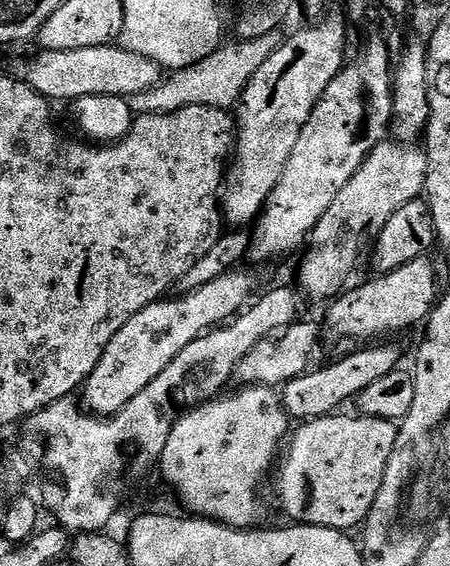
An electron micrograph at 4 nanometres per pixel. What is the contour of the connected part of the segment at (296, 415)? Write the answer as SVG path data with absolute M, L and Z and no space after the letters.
M385 344L372 345L375 347L371 350L359 348L355 354L349 354L346 358L331 363L330 366L319 367L320 365L318 365L299 375L295 380L286 382L279 390L281 407L290 419L301 424L311 422L314 418L328 418L336 415L340 411L337 409L344 402L352 403L357 395L363 392L363 388L375 384L375 380L383 380L383 376L387 376L392 370L398 369L402 365L399 351L381 345Z

